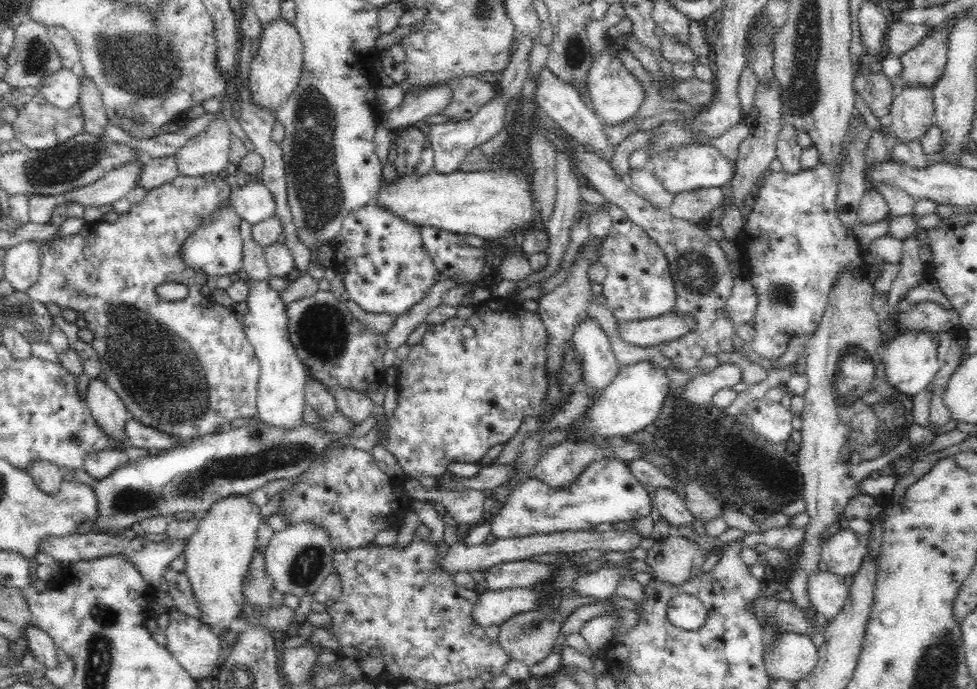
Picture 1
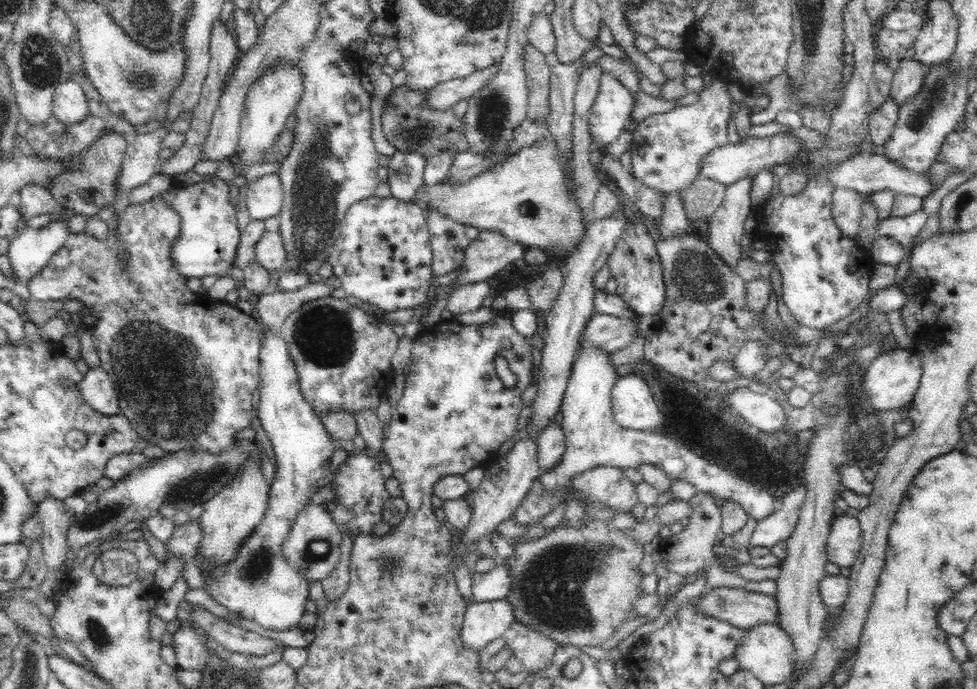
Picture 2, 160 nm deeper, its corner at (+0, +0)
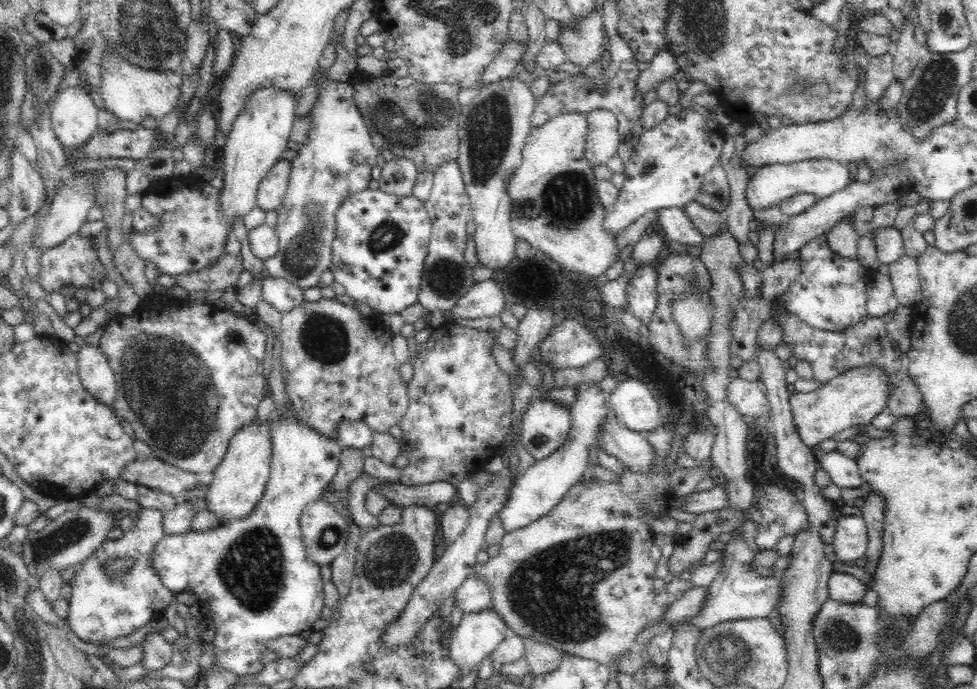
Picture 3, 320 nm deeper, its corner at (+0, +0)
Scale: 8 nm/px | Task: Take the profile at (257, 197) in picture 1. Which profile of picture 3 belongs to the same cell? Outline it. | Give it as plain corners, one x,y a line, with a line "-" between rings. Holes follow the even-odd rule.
280,158
258,185
257,206
266,211
279,209
287,193
290,175
291,160

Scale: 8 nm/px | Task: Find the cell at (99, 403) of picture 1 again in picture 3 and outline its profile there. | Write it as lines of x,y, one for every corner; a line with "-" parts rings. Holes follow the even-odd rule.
84,344
76,352
79,377
88,393
111,407
116,395
116,380
107,354
99,344

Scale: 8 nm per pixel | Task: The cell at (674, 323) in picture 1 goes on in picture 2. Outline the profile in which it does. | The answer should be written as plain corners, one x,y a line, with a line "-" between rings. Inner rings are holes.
595,312
584,326
577,353
590,348
607,353
624,349
635,338
637,321

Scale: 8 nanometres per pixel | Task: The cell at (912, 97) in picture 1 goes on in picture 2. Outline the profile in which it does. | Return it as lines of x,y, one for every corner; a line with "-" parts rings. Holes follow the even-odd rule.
914,54
906,56
899,63
898,69
893,72
890,93
896,104
906,102
908,98
914,96
916,90
920,90
924,74
926,69
920,61
916,60

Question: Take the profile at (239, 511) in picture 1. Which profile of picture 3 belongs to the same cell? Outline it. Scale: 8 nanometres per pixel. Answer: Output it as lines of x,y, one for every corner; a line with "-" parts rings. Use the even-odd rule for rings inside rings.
256,418
250,424
240,426
232,435
225,457
215,468
206,498
207,508
221,518
221,523
244,518
256,502
260,500
266,488
271,471
272,437
269,419
260,422

